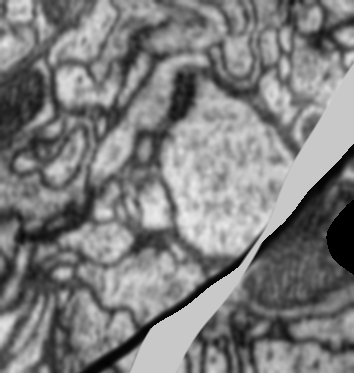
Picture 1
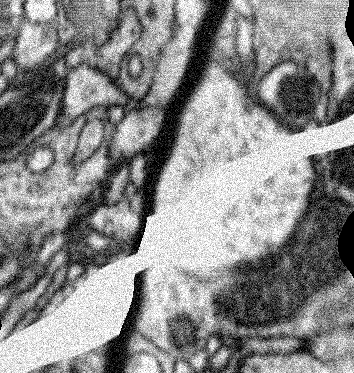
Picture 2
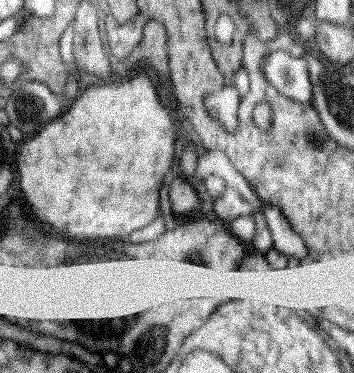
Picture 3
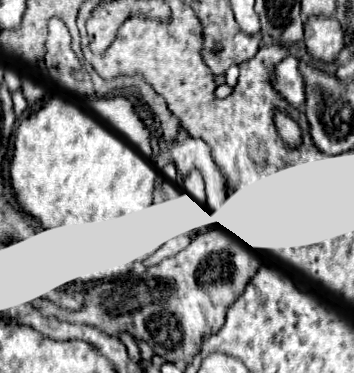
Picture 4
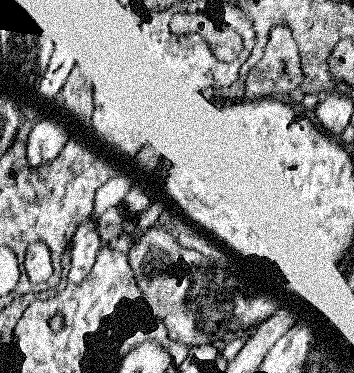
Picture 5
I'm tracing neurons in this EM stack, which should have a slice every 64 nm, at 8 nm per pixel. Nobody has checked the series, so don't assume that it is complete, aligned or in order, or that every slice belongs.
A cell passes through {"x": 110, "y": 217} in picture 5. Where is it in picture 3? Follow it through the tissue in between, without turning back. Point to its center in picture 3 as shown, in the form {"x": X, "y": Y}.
{"x": 262, "y": 242}

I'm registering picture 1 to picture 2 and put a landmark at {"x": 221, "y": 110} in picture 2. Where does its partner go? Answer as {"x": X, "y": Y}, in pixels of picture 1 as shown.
{"x": 257, "y": 147}

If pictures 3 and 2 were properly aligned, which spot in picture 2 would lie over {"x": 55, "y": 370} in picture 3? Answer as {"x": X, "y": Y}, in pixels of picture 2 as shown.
{"x": 304, "y": 367}

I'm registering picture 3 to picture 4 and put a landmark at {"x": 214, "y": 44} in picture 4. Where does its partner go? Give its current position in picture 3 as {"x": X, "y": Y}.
{"x": 223, "y": 20}

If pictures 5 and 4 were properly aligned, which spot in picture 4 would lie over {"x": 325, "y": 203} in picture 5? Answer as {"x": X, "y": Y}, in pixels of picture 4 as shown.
{"x": 34, "y": 172}

